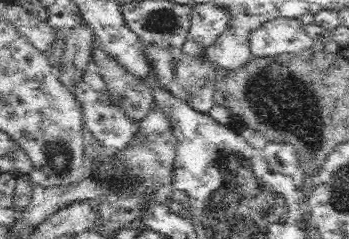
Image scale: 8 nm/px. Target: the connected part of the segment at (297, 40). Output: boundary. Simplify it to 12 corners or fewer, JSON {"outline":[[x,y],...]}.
{"outline":[[273,19],[253,30],[253,57],[311,48],[298,19]]}

